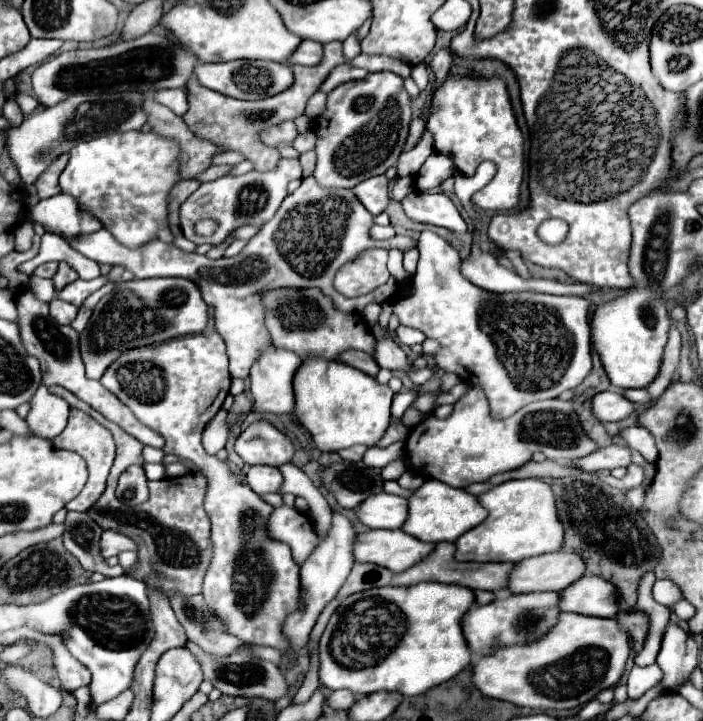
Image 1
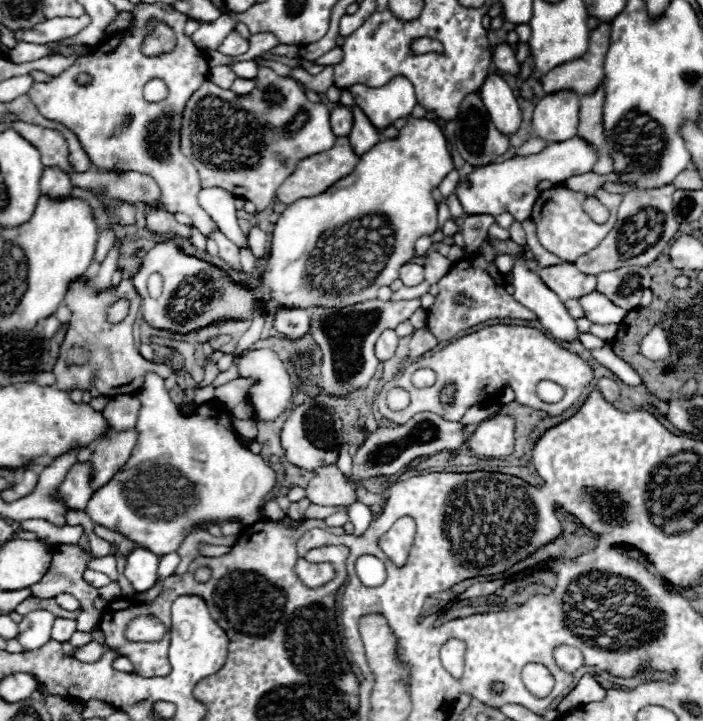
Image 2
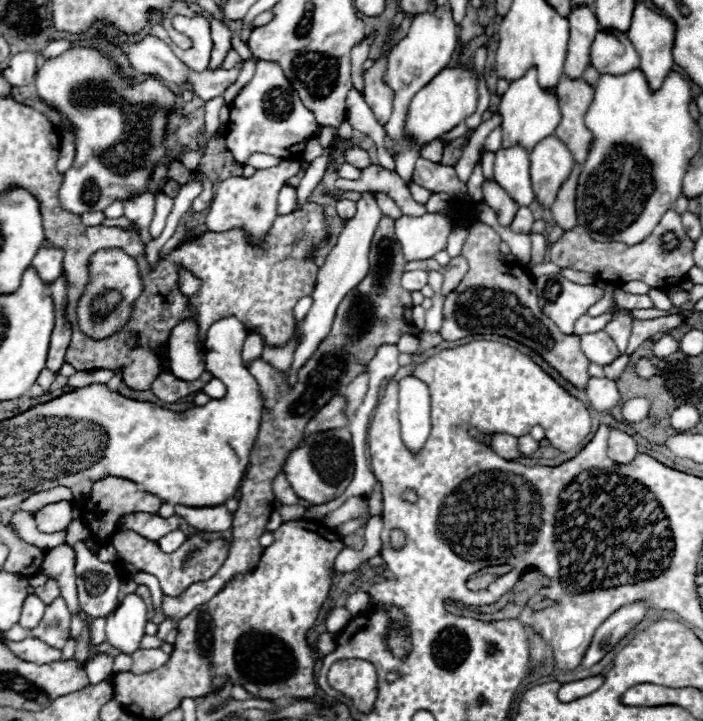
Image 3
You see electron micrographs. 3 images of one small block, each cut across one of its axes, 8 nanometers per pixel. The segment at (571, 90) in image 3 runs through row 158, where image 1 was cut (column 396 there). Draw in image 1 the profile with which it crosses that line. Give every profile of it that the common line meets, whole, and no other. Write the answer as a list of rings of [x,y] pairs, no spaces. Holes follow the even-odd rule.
[[[438,542],[436,550],[430,556],[426,556],[420,564],[414,564],[406,572],[394,574],[392,586],[412,586],[418,582],[442,582],[442,584],[460,584],[460,586],[466,586],[470,590],[498,592],[498,590],[506,588],[506,582],[508,582],[508,576],[510,576],[510,570],[514,568],[514,564],[510,564],[510,562],[508,564],[506,562],[504,564],[458,562],[458,560],[454,560],[454,552],[456,552],[456,546],[452,542]]]

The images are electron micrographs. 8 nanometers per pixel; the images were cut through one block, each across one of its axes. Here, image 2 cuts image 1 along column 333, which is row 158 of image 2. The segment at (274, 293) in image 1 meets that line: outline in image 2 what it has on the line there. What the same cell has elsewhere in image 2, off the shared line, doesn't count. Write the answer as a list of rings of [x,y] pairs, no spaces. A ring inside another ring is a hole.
[[[338,136],[334,146],[326,152],[320,152],[320,154],[312,154],[308,158],[302,158],[296,166],[296,170],[282,182],[282,186],[278,188],[276,192],[276,198],[284,204],[292,204],[300,198],[310,198],[310,196],[316,196],[316,194],[322,194],[324,190],[328,190],[334,182],[338,182],[338,178],[344,178],[346,174],[350,174],[354,170],[354,166],[358,164],[360,156],[352,150],[350,146],[350,140],[348,136]]]

